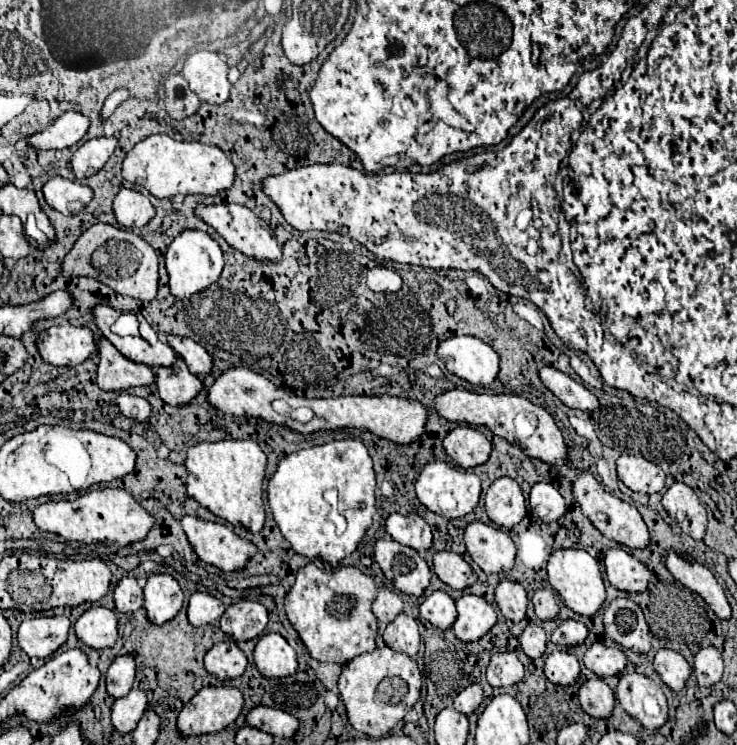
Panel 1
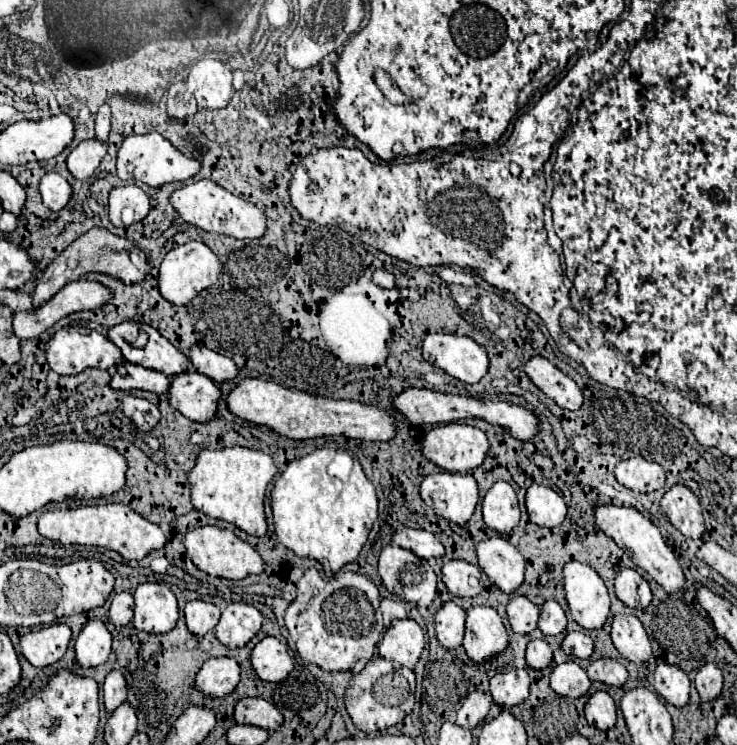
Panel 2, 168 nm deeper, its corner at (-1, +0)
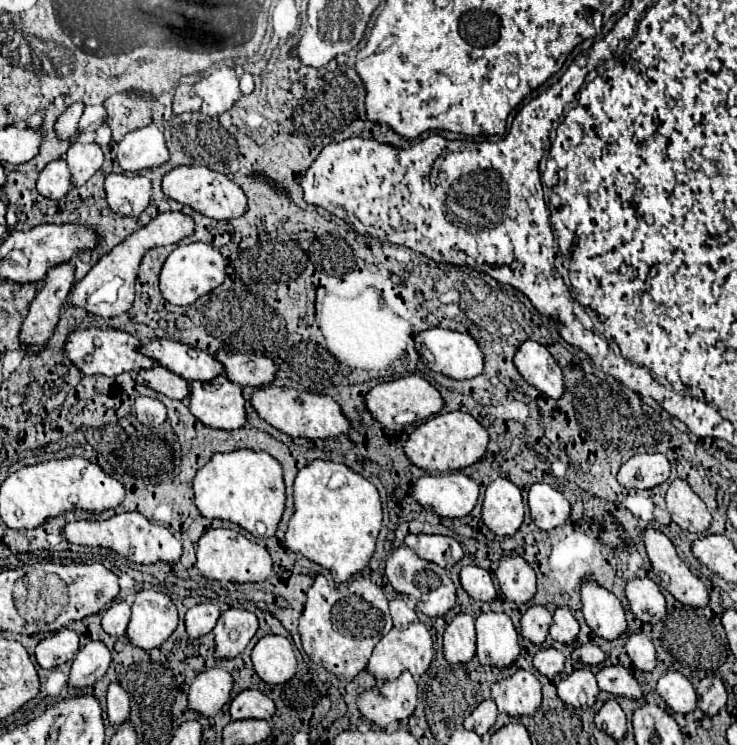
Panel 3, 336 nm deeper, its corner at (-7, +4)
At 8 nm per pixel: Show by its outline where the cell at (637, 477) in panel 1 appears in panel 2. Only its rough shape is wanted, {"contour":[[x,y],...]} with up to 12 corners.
{"contour":[[643,457],[619,461],[615,477],[639,493],[665,485],[663,467]]}

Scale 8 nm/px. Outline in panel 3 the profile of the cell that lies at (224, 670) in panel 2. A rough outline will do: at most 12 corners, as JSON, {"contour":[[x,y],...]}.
{"contour":[[221,667],[195,677],[187,707],[211,719],[227,701],[233,679]]}

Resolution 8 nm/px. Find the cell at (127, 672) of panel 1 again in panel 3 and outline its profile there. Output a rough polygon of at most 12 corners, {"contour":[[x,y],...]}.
{"contour":[[119,683],[107,691],[107,717],[119,727],[129,717],[129,695]]}

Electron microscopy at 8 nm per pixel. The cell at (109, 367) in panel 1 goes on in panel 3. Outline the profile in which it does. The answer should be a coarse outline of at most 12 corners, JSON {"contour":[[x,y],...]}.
{"contour":[[163,365],[141,371],[137,383],[187,399],[191,385]]}

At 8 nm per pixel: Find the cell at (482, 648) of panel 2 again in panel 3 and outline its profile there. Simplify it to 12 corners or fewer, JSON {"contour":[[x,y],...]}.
{"contour":[[505,613],[477,617],[477,659],[511,667],[521,651]]}

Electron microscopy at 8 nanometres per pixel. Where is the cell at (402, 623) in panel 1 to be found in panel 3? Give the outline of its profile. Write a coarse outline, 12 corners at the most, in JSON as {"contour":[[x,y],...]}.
{"contour":[[421,621],[375,645],[367,671],[379,683],[419,677],[433,659]]}

